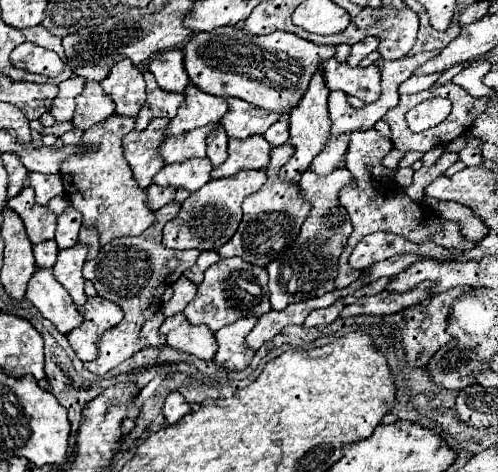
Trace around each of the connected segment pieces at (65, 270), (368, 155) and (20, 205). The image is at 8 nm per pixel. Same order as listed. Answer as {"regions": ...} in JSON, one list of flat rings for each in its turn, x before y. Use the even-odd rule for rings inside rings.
{"regions":[[[78,242,76,246,68,248,68,250,60,250,58,260,54,264,54,276,56,280,68,290,68,294,72,296,76,306,82,306,86,302,86,294,84,294,84,276,82,276,82,266,86,262,86,254,88,254,88,246]],[[368,130,364,134,360,132,352,132,350,134,350,146,348,146,348,152,346,152,346,168,350,170,350,174,354,176,354,182,348,184,346,188,342,188,342,192,338,194,340,198,340,204,348,210,350,214,350,222,354,226,354,232,350,234,348,238,348,246,344,248,342,256,340,256,340,266,338,266,338,284,336,288,346,288,350,286,354,280,358,280,360,271,354,270,348,266,348,256,352,254,352,250,356,248,356,244,372,234,372,232,378,232,378,230,384,230,384,232,398,232,402,234,404,238,412,240,412,242,426,242,426,240,432,240,444,248,454,248,454,250,470,250,474,248,478,242,476,240,468,240,466,236,460,234,460,224,458,222,452,222,452,220,444,220,442,216,438,216,432,208,428,206,420,206,418,202,414,202,414,210,412,210,412,200,408,194,400,194,396,188,394,188,394,182,388,182,384,178,384,164,382,164,382,158,392,150,392,142,388,138,384,138,378,130],[372,192,382,192,382,200,378,196,374,196]],[[24,188,18,196,8,200,8,208,14,210,28,232,28,238,32,240,32,244,44,242,54,238,54,230,56,230,56,214,52,210,48,210,48,206,40,206,34,198,34,188]]]}

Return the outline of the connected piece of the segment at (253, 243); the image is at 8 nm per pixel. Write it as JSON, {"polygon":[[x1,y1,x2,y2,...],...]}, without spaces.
{"polygon":[[284,144,284,146,276,146,270,152,270,164,266,168,266,184,250,194,244,202,242,202,242,212,244,218,236,230,236,234,232,236,230,242,226,242,218,254,220,258,232,258,232,256,240,256,242,260,256,264,256,266,266,266,270,260,274,260,290,242,296,240,308,212,310,212,310,202,304,200,302,190,298,188,296,182,286,182,286,180,278,180,278,172,280,168,290,160,290,156,294,154,294,146,292,144]]}

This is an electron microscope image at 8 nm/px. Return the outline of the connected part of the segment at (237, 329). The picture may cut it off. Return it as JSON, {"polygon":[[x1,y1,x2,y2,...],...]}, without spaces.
{"polygon":[[242,318,234,324,226,324,226,328,220,328,214,334,218,342,214,362,228,370,244,370,254,356,254,350,246,344,246,336,256,326,256,322,258,318]]}

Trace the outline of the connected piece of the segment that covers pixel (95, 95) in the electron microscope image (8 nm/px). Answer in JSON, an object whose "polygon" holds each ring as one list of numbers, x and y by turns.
{"polygon":[[86,82,84,92,76,98,76,112,72,124,80,130,92,128,114,114,114,100,102,90,98,82]]}

